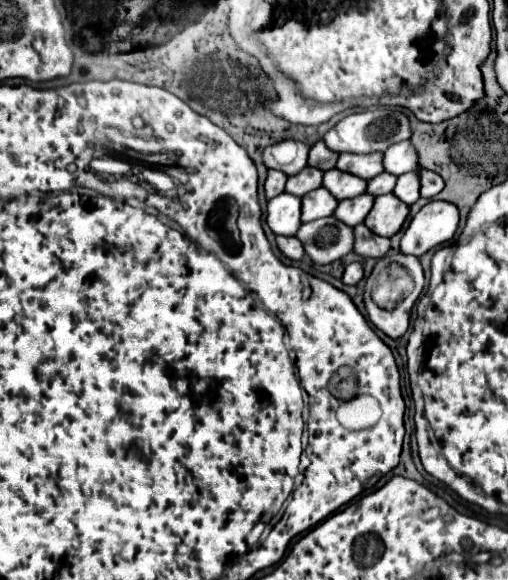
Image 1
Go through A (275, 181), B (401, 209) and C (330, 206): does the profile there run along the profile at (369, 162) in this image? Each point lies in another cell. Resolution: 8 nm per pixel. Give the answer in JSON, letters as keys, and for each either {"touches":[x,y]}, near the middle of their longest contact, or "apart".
{"A":"apart","B":"apart","C":"apart"}

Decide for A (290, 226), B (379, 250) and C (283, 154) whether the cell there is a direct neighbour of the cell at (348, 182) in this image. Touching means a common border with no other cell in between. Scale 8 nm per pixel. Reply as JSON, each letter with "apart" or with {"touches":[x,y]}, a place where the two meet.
{"A":"apart","B":"apart","C":"apart"}

